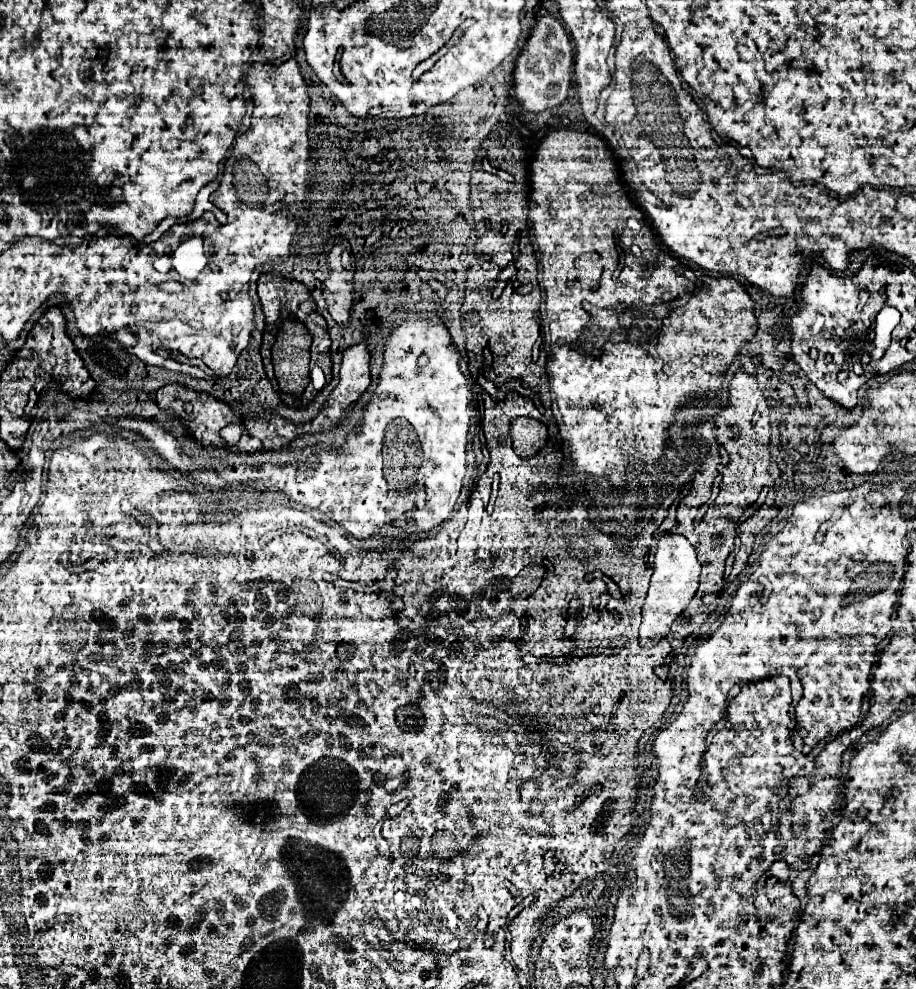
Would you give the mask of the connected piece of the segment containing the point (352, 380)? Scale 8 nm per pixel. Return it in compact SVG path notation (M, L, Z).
M366 338L358 344L352 344L342 352L342 364L340 364L340 382L336 390L332 390L330 398L326 400L320 414L308 422L310 430L316 428L330 428L336 422L344 418L344 408L348 408L352 402L356 402L362 392L370 384L370 370L368 370L368 342Z

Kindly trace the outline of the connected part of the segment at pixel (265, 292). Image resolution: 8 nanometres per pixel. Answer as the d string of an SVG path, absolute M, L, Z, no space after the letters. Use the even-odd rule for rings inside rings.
M260 274L258 278L258 296L262 302L262 312L266 316L264 338L272 338L270 360L274 364L274 374L280 382L282 392L302 394L310 382L310 367L318 365L326 376L326 382L332 378L332 363L330 358L331 340L328 335L312 343L312 332L326 330L326 320L316 308L316 302L310 290L292 278L282 274ZM311 346L311 348L310 348ZM310 362L310 366L308 366Z

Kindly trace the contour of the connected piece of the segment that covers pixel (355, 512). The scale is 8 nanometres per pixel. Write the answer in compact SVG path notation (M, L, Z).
M408 316L402 324L398 324L396 328L392 328L392 332L388 334L386 338L386 344L384 344L384 364L382 364L382 370L380 370L380 382L376 386L376 392L372 396L372 400L364 406L364 418L358 426L354 426L354 432L346 434L344 438L344 444L336 446L336 448L328 448L326 444L316 444L316 446L304 446L302 450L298 450L296 454L296 466L294 464L282 464L282 466L274 466L274 464L264 464L264 466L250 466L250 468L244 468L240 470L240 466L236 468L224 468L224 466L218 466L218 468L196 468L196 470L190 470L194 474L194 478L204 484L204 486L218 486L218 484L224 484L224 482L252 482L258 490L282 490L284 494L288 494L290 500L298 500L310 508L316 508L320 512L326 512L332 520L340 522L352 536L356 538L368 538L376 532L376 526L380 524L394 524L394 526L400 526L404 528L404 532L412 534L412 532L426 532L434 526L438 526L440 522L448 520L458 496L460 496L460 490L462 490L462 478L466 474L466 444L468 444L468 428L470 428L470 390L468 390L468 384L466 384L466 378L464 374L460 372L460 352L456 350L454 346L454 340L450 336L450 330L446 328L446 324L442 322L440 316L432 316L432 318L418 318L418 316Z

